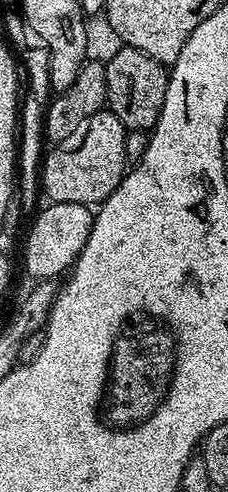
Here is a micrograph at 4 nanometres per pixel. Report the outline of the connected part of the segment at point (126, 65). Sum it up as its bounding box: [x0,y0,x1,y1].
[105,45,169,128]

